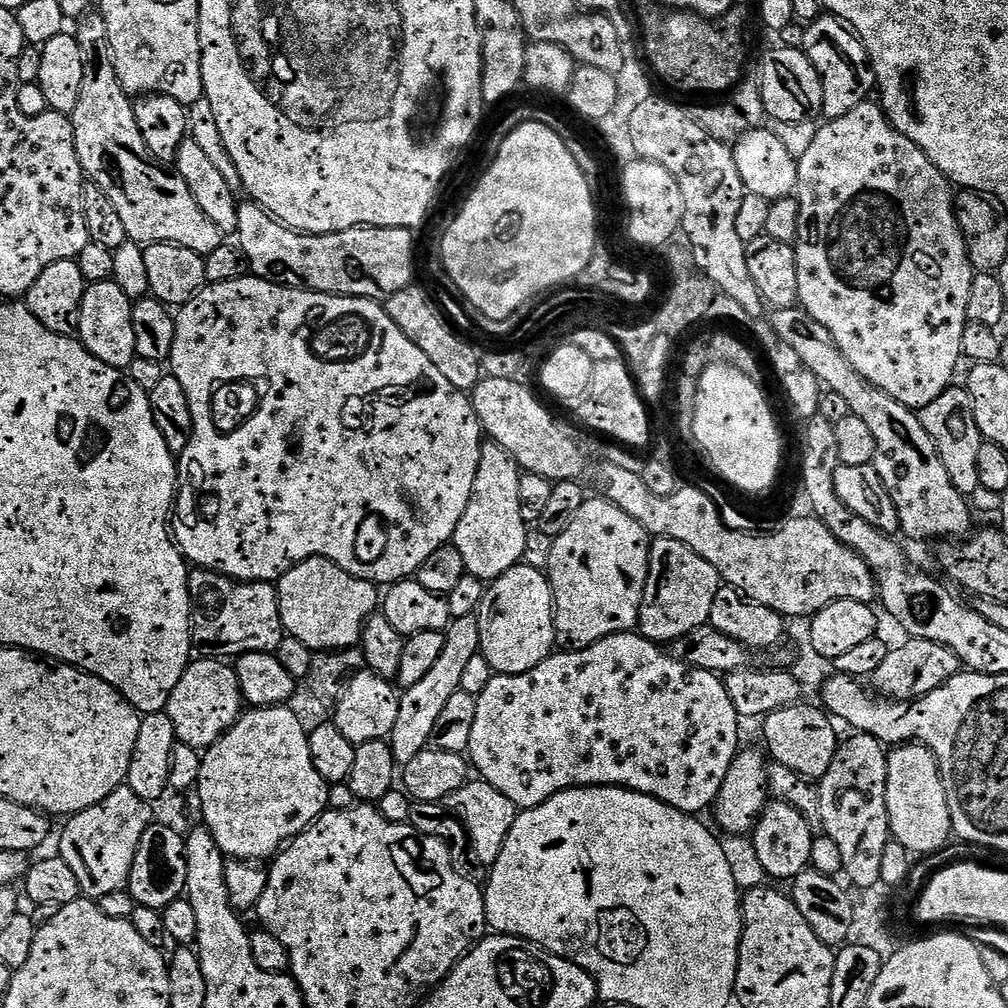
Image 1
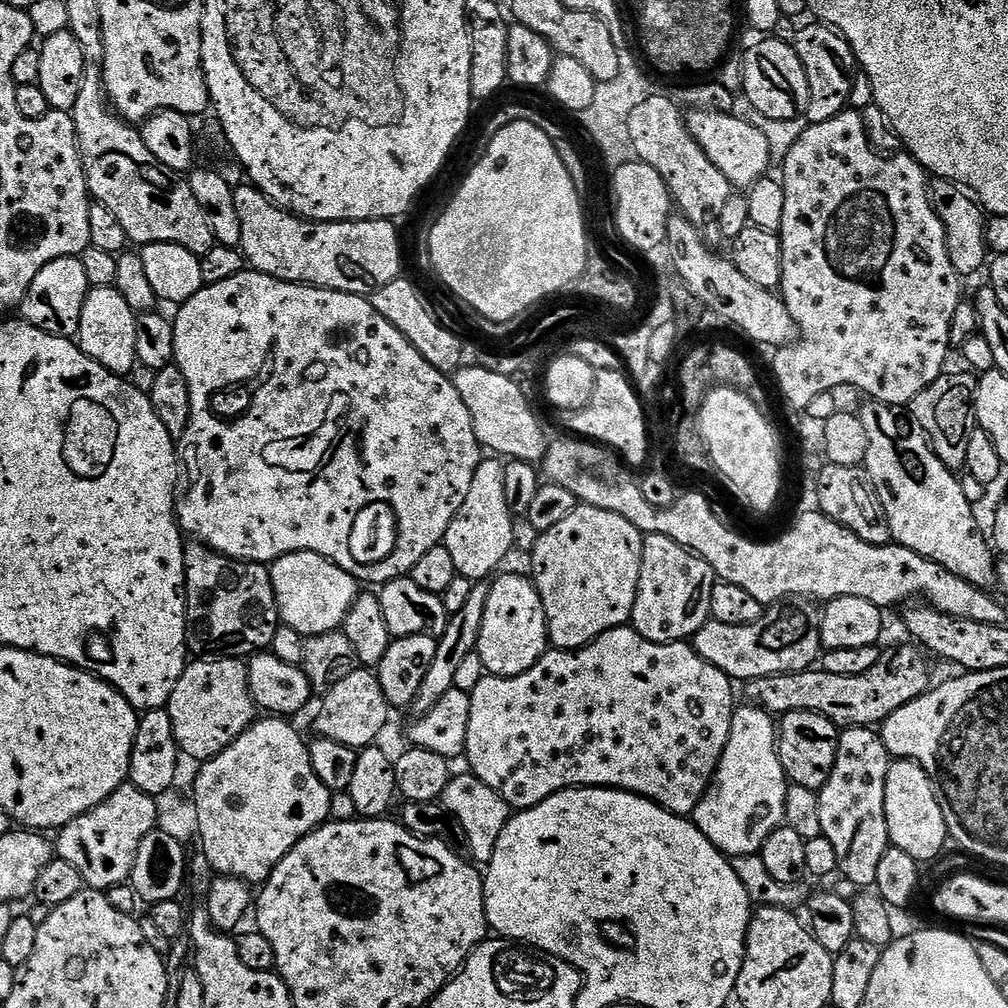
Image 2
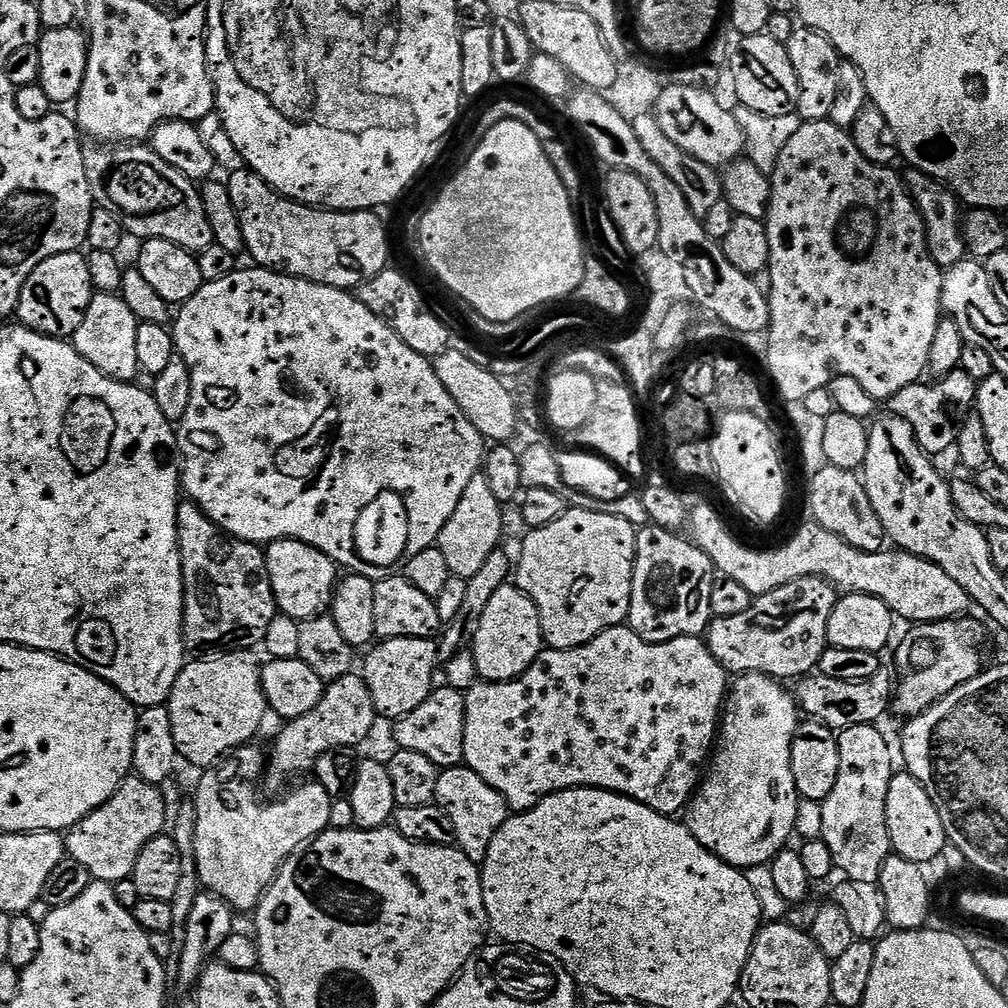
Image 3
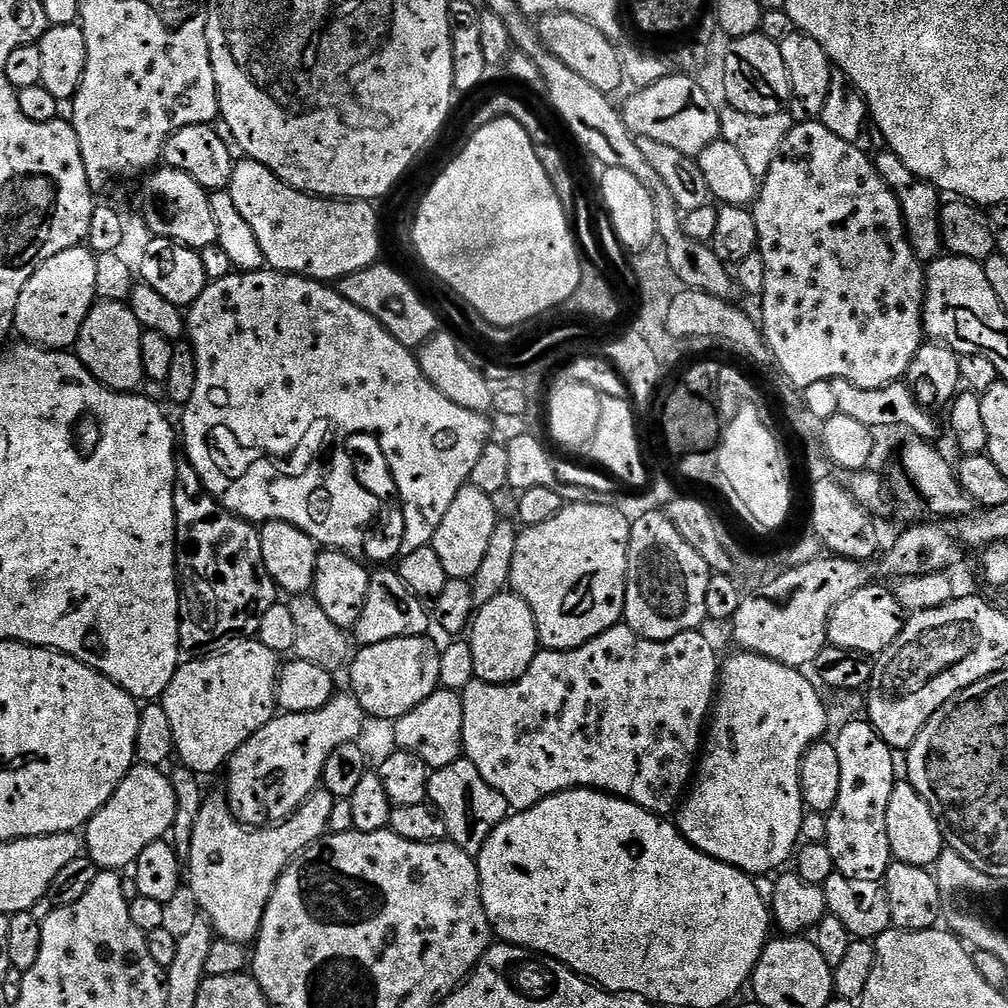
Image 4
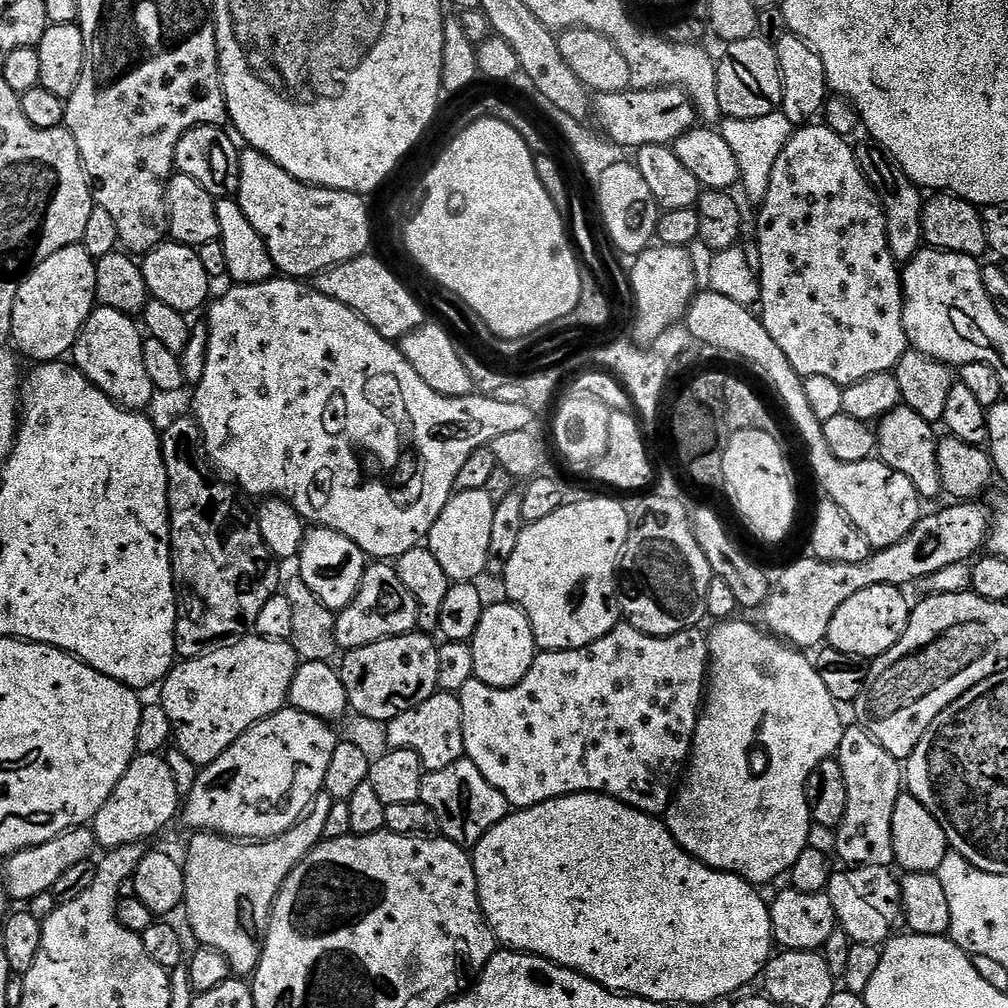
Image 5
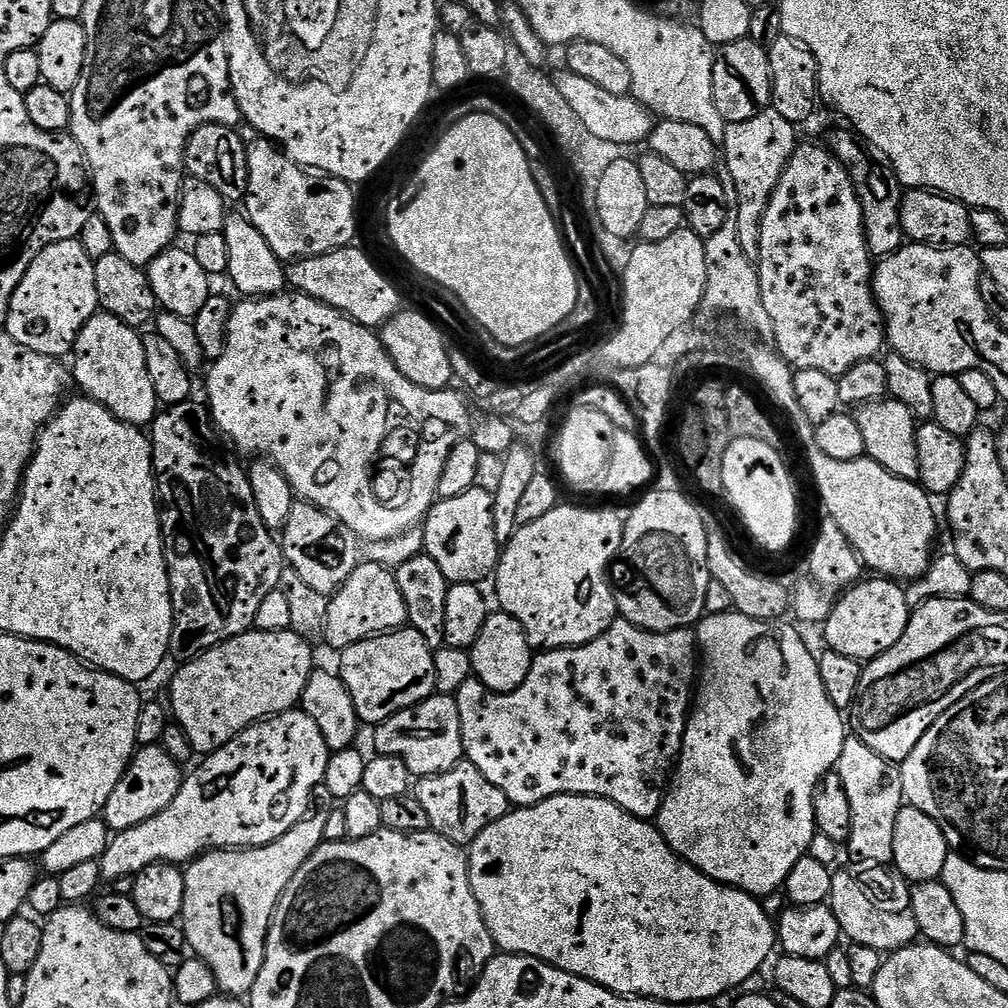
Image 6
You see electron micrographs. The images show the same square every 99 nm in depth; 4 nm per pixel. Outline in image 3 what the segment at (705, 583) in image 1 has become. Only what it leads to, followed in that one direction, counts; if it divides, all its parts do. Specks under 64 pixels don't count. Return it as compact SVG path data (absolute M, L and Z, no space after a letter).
M649 523L636 533L636 561L626 624L651 644L670 642L683 636L703 637L714 619L710 610L710 590L718 579L716 567L697 544L685 537L683 540L682 537L684 536L675 531L660 528L653 523Z

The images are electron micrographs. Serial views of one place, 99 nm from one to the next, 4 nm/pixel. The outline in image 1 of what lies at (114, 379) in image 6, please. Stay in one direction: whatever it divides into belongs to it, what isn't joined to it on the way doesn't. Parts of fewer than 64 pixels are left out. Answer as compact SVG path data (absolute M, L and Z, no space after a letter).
M115 280L88 284L84 289L82 306L80 307L80 326L78 339L84 349L94 358L106 362L106 366L128 370L132 360L137 359L134 342L134 322L132 321L133 300L117 286Z

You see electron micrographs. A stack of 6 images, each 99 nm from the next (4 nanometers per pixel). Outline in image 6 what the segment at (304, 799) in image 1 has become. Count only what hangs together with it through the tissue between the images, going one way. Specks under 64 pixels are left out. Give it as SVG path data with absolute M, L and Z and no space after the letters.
M322 783L316 787L311 807L282 838L270 842L261 848L221 848L196 857L187 865L184 872L186 894L184 895L184 910L182 927L190 942L193 953L214 970L217 989L233 998L244 998L249 995L264 965L264 944L268 941L268 927L272 925L272 915L280 901L280 895L290 886L294 874L325 843L324 831L326 821L334 807L330 790Z

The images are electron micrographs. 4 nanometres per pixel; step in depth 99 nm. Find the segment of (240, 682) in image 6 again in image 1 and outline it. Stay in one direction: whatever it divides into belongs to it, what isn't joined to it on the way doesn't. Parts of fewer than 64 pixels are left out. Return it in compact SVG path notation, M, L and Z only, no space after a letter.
M220 658L200 659L204 660L193 659L182 678L178 678L178 686L174 686L174 694L170 694L166 711L170 722L174 722L179 743L197 750L207 750L234 726L245 703L235 667L231 663Z

